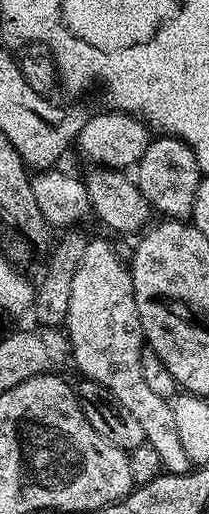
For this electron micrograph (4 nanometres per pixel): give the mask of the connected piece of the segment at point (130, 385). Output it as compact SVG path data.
M92 240L85 251L85 259L81 259L81 267L77 267L77 275L73 275L73 291L69 294L69 311L65 322L65 332L69 342L69 353L75 357L75 365L83 372L88 381L101 383L109 391L113 391L116 399L145 427L145 441L161 455L164 470L168 473L189 473L193 466L189 454L181 447L181 438L177 432L177 422L173 419L173 407L166 397L155 394L145 384L141 376L141 351L145 348L143 328L137 315L137 299L133 295L130 268L115 254L115 249L107 241Z

